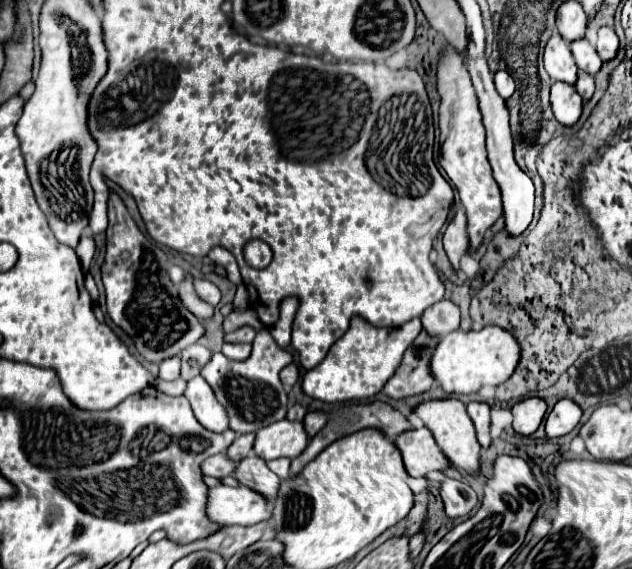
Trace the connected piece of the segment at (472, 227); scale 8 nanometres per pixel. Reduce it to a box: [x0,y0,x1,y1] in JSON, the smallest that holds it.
[438,46,502,248]

